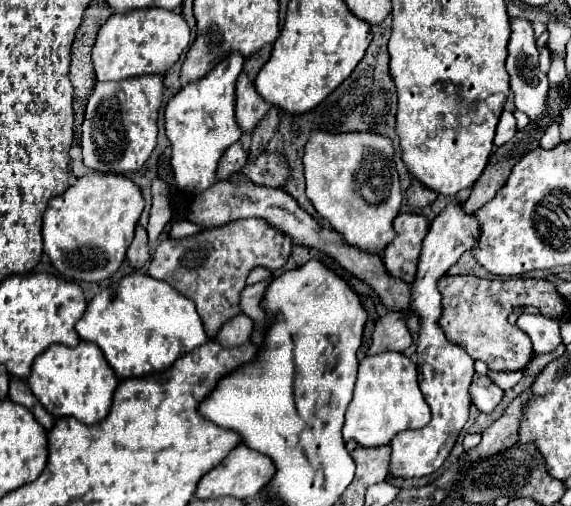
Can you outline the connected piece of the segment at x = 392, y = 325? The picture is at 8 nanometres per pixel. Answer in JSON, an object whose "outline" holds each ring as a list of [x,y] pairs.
{"outline":[[[388,313],[376,321],[372,333],[372,345],[366,355],[378,355],[386,351],[404,351],[412,343],[412,335],[398,313]]]}

